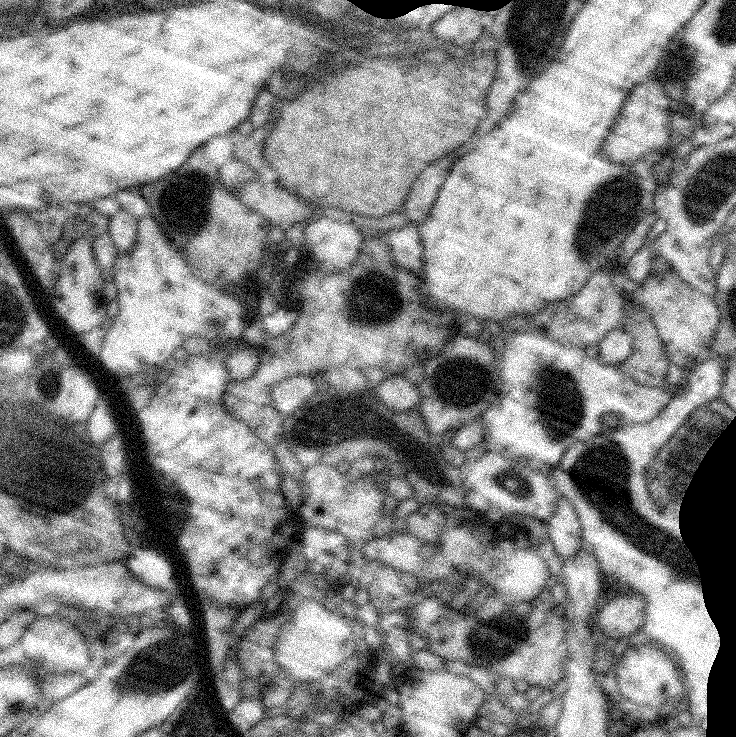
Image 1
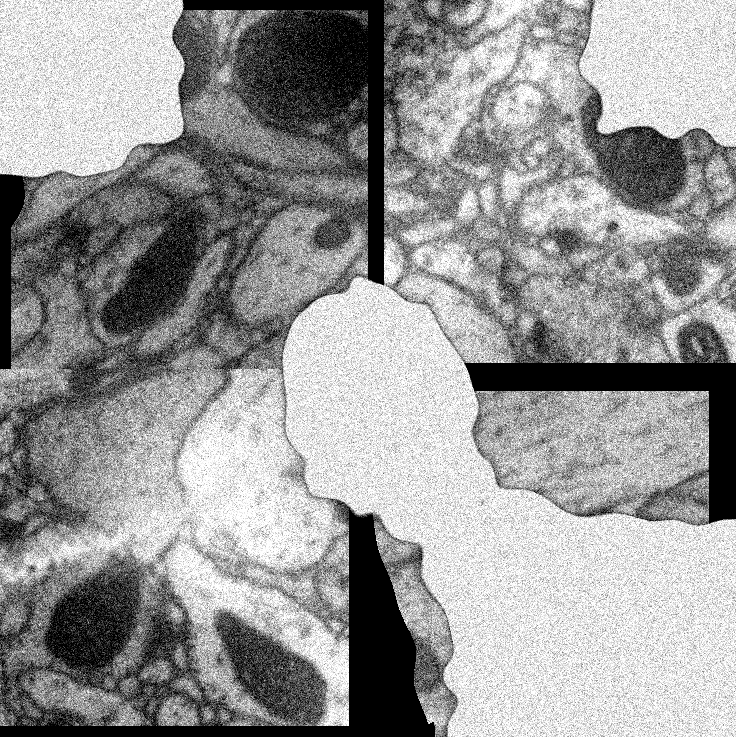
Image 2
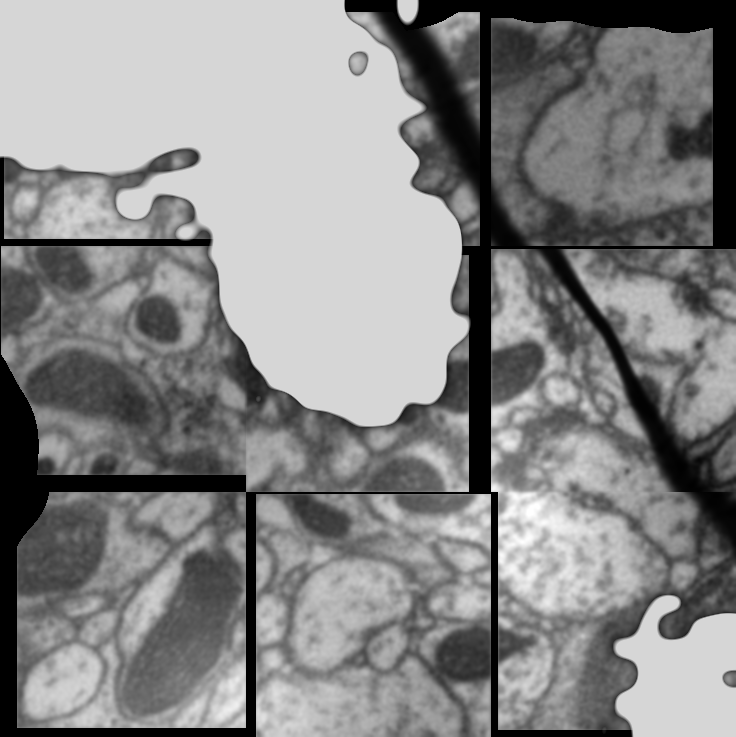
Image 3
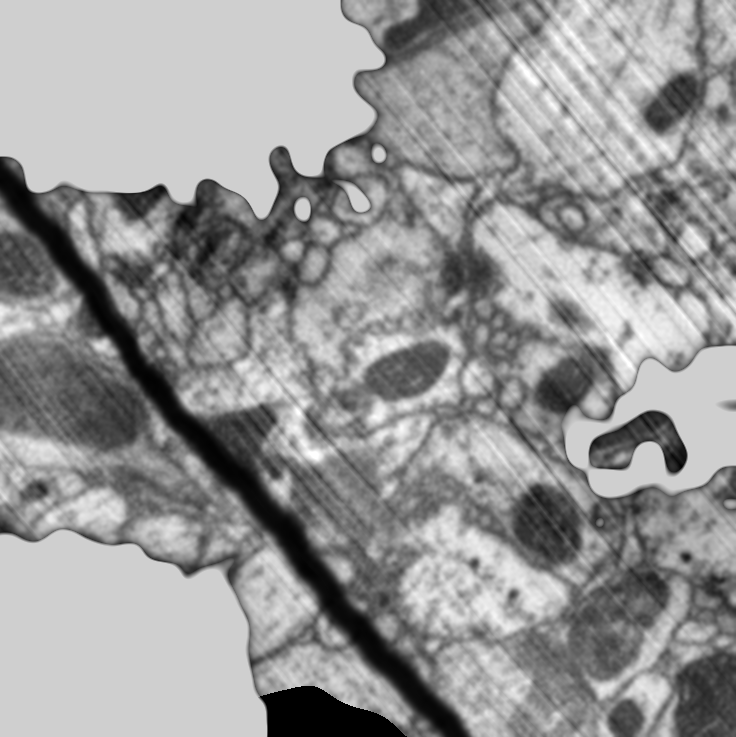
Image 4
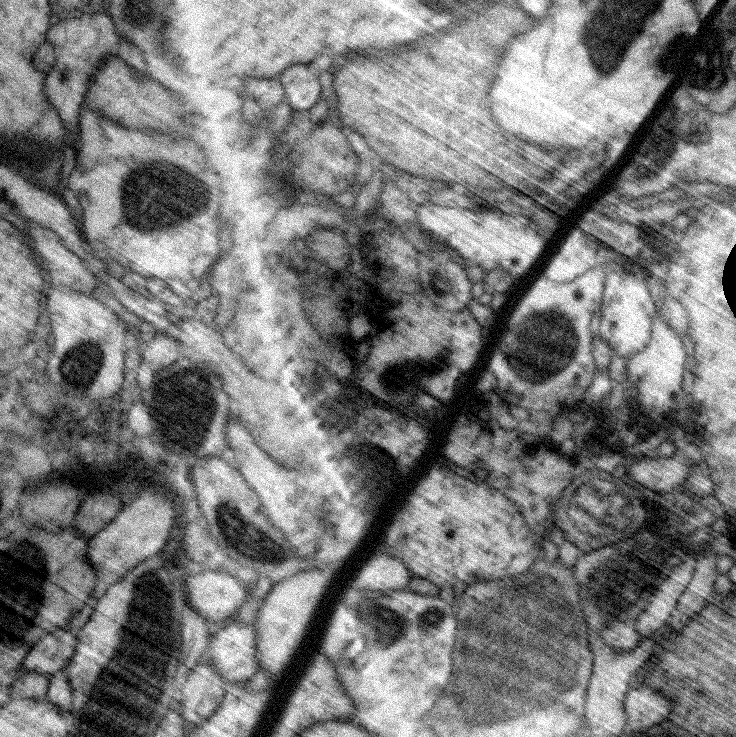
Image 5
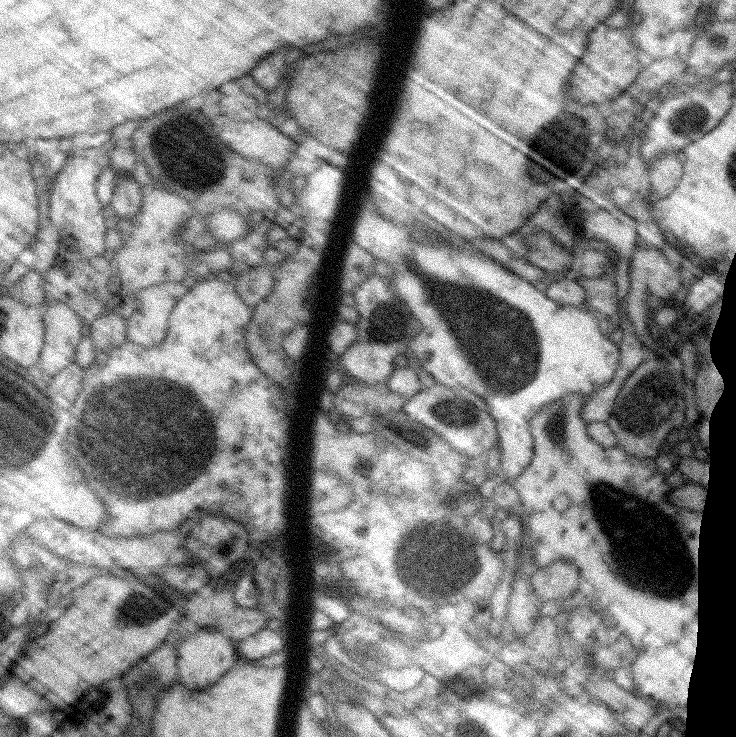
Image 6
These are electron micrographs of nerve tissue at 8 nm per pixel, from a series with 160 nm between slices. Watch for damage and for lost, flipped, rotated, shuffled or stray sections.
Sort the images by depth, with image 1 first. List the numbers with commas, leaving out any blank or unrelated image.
1, 6, 2, 4, 3, 5

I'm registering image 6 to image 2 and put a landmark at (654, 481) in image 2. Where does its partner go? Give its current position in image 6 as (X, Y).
(186, 89)

